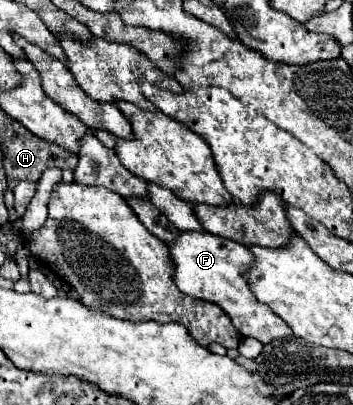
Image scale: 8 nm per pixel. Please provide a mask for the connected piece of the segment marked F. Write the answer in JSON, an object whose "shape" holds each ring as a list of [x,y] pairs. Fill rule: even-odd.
{"shape":[[[181,232],[181,236],[169,244],[171,260],[175,262],[175,284],[181,292],[217,304],[243,334],[263,344],[281,340],[293,334],[293,330],[273,314],[267,304],[261,304],[245,278],[249,266],[253,266],[253,254],[247,246],[231,242],[227,238],[209,232]]]}

